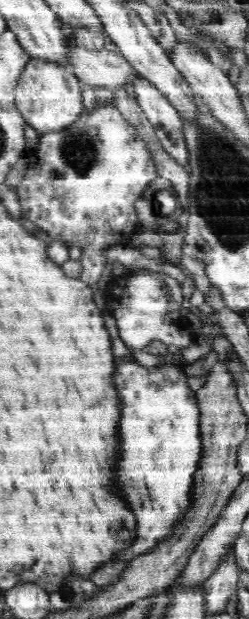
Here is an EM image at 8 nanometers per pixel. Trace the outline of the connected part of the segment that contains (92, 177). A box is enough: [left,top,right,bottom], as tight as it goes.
[16,103,159,285]

